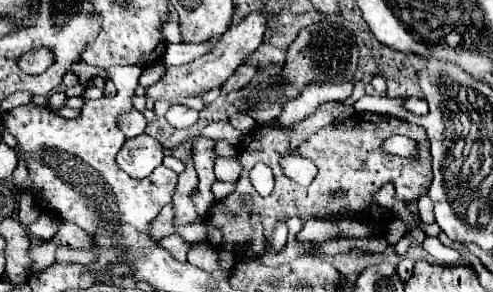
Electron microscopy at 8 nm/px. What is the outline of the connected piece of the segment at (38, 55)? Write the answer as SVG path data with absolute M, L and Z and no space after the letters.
M46 48L30 50L30 54L22 54L22 58L20 58L20 66L28 74L40 74L52 64L54 64L54 54L50 54L50 50L46 50Z

